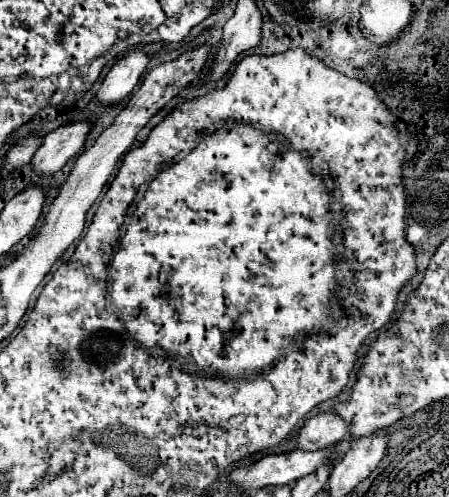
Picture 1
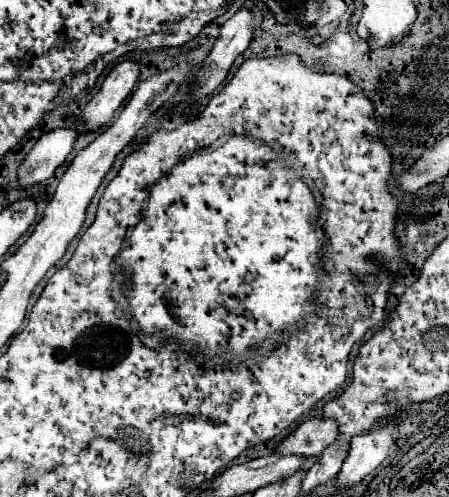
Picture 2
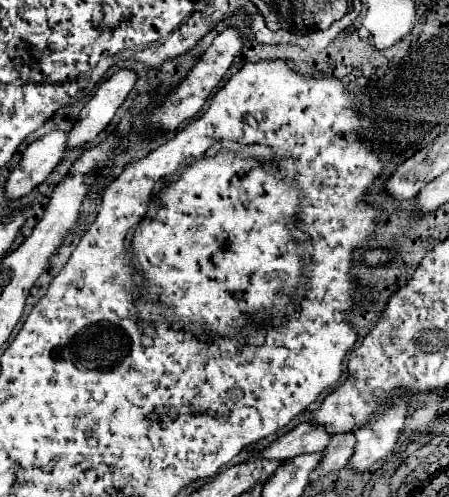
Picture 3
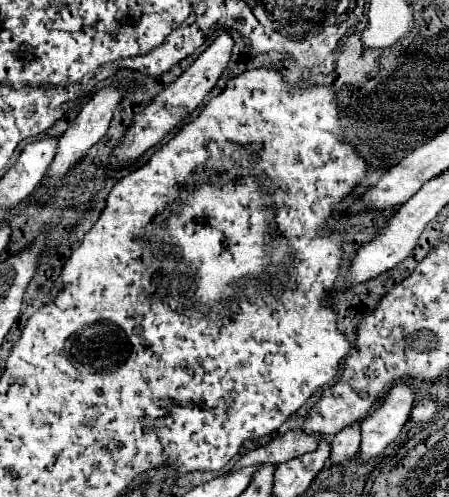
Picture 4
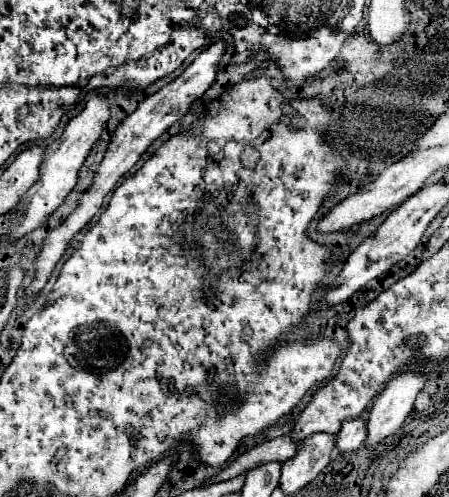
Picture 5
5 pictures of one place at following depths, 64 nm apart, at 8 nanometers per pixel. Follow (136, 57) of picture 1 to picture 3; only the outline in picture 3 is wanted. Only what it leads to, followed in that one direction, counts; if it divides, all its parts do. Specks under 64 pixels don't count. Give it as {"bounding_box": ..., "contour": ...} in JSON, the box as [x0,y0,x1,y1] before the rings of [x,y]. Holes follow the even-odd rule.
{"bounding_box":[68,68,136,148],"contour":[[[122,68],[100,84],[90,102],[82,108],[74,128],[68,134],[68,148],[88,144],[112,122],[118,106],[128,98],[136,84],[136,72]]]}

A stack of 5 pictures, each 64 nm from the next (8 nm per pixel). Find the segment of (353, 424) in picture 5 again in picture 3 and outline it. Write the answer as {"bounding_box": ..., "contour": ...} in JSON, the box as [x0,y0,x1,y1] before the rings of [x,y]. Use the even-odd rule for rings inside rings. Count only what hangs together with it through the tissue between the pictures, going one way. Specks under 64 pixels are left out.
{"bounding_box":[312,432,356,478],"contour":[[[352,432],[350,434],[334,434],[330,438],[330,444],[326,446],[326,450],[322,454],[322,460],[316,466],[312,478],[324,478],[330,472],[342,470],[348,464],[352,452],[354,452],[352,450],[354,448],[354,442],[356,440],[354,440],[354,434]]]}

